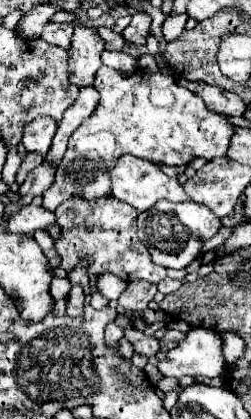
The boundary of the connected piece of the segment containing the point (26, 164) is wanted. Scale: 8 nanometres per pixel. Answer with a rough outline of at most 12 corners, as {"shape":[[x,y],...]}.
{"shape":[[28,152],[22,160],[16,182],[24,184],[28,172],[42,164],[44,156]]}

